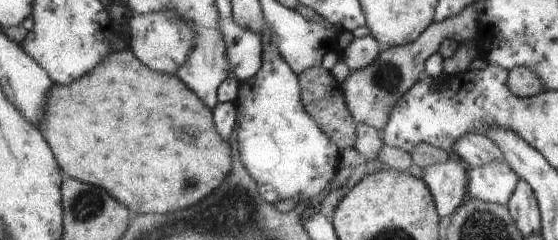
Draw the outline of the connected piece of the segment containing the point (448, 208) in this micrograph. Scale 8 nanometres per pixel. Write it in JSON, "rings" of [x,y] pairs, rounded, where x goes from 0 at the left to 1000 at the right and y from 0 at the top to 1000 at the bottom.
{"rings":[[[815,654],[758,704],[760,754],[794,925],[801,925],[839,817],[837,717],[839,700]]]}

